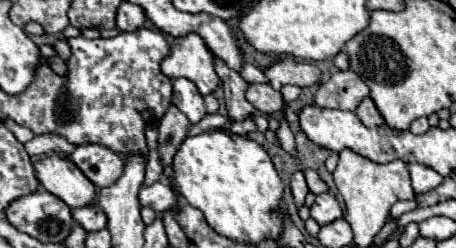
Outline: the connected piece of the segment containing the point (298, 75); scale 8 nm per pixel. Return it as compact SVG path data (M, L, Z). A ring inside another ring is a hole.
M282 59L266 69L266 77L270 85L280 91L284 85L296 85L296 87L312 87L322 79L322 71L306 61L294 61L294 59Z

